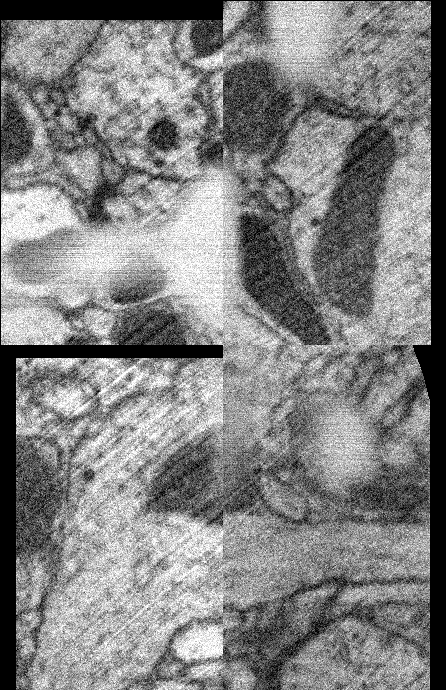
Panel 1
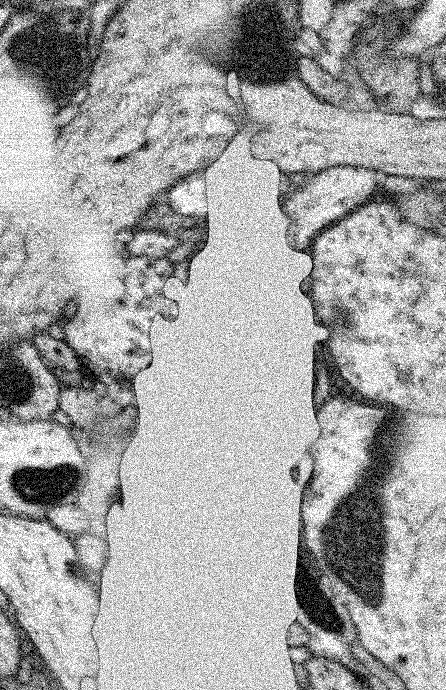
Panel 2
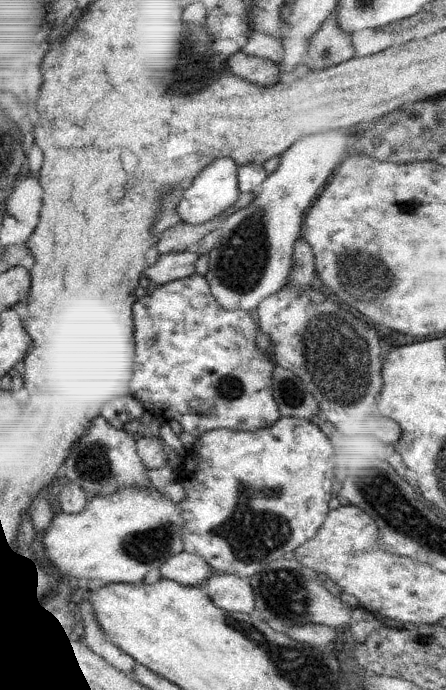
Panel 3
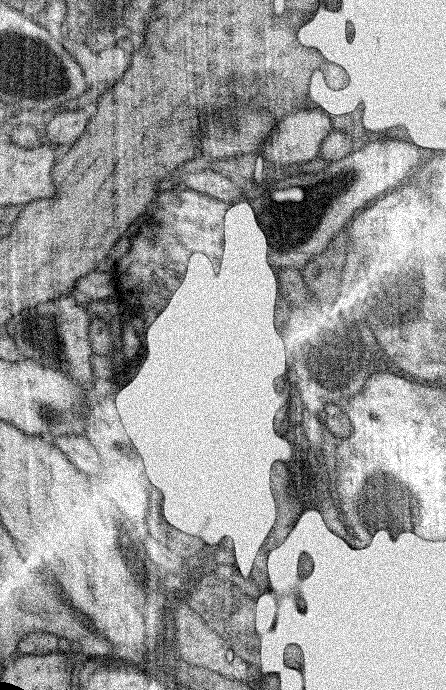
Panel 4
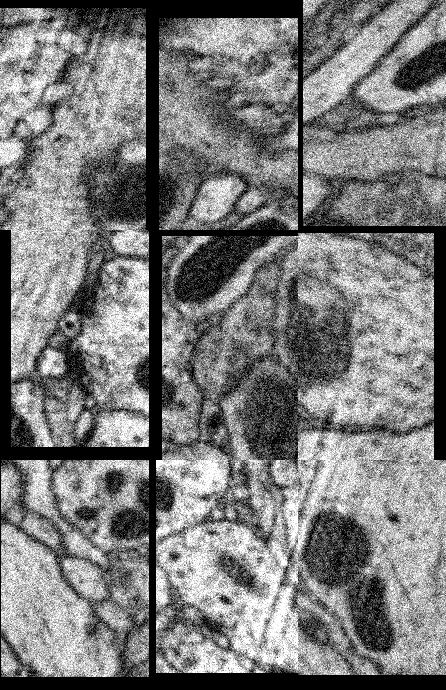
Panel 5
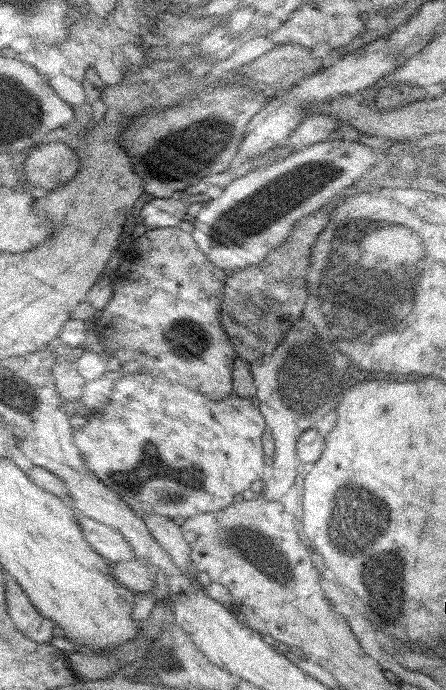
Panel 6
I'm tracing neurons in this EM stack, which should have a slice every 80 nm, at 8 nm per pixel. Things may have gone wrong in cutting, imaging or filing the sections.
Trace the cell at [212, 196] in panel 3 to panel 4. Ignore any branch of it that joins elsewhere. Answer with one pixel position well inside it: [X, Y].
[298, 138]

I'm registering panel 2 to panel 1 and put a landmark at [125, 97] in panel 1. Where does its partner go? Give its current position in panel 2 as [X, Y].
[120, 336]

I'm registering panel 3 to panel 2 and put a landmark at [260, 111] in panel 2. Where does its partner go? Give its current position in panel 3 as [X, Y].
[215, 118]

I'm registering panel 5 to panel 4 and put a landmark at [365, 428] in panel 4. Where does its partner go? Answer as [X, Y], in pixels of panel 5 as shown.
[306, 472]

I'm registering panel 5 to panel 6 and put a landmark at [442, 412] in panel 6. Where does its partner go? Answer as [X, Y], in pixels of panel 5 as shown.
[399, 458]

